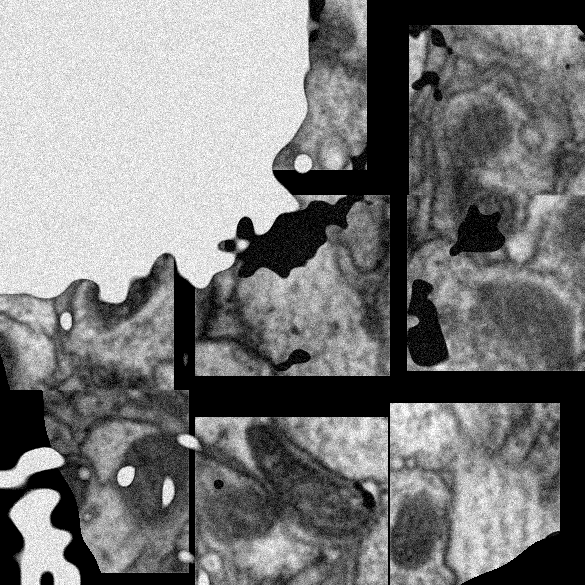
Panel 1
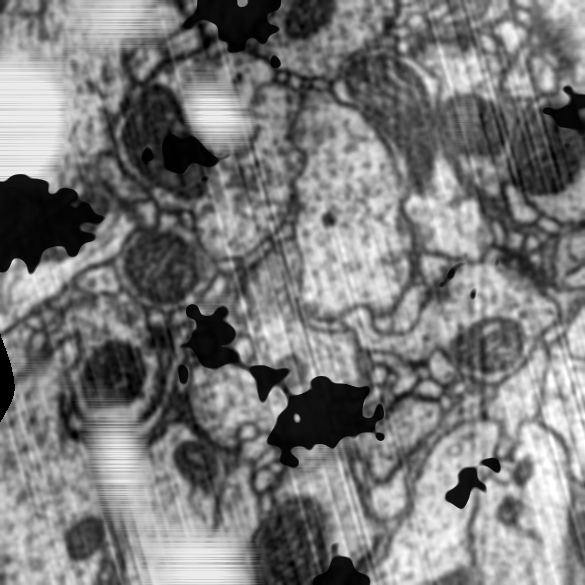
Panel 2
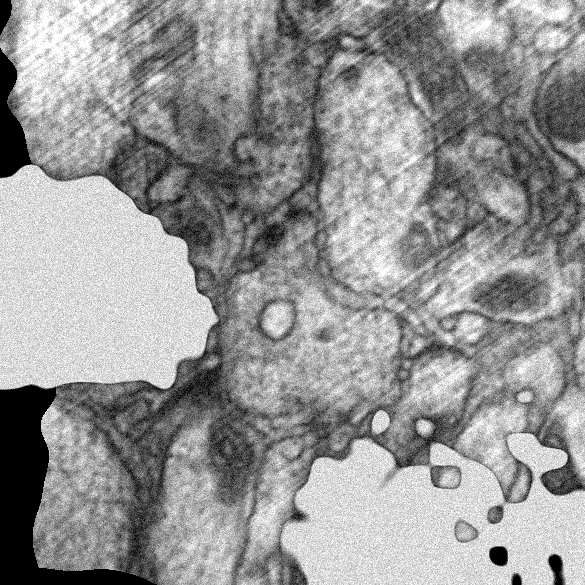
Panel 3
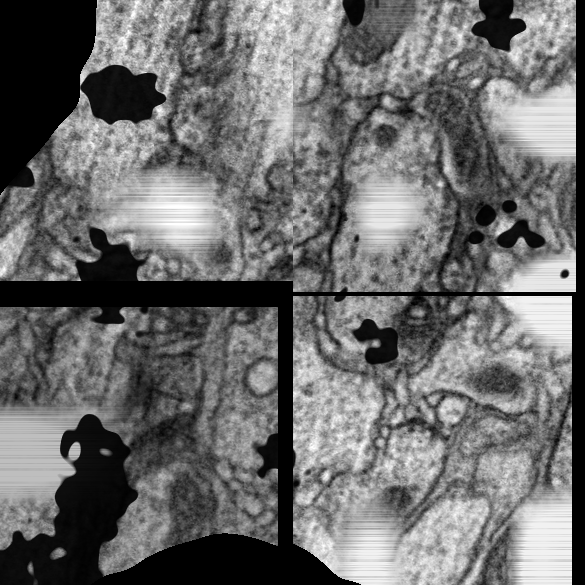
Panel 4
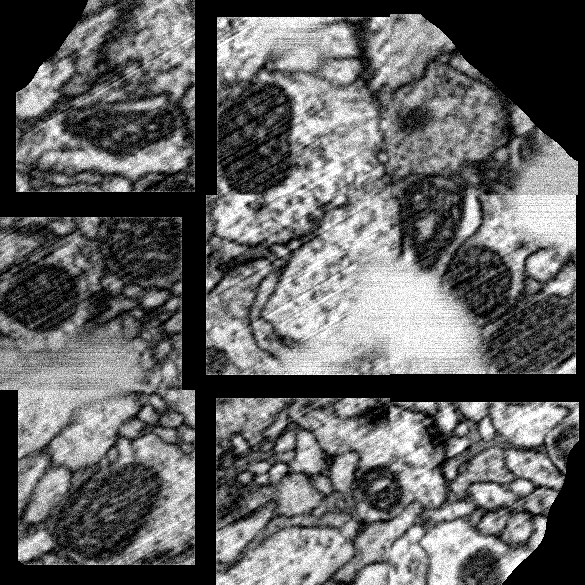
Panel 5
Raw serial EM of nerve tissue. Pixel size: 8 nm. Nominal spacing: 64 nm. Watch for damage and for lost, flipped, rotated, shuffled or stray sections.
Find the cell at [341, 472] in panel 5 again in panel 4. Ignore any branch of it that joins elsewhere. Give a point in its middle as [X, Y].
[451, 411]

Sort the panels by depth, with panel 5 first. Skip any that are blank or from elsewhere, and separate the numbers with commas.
5, 2, 1, 3, 4

